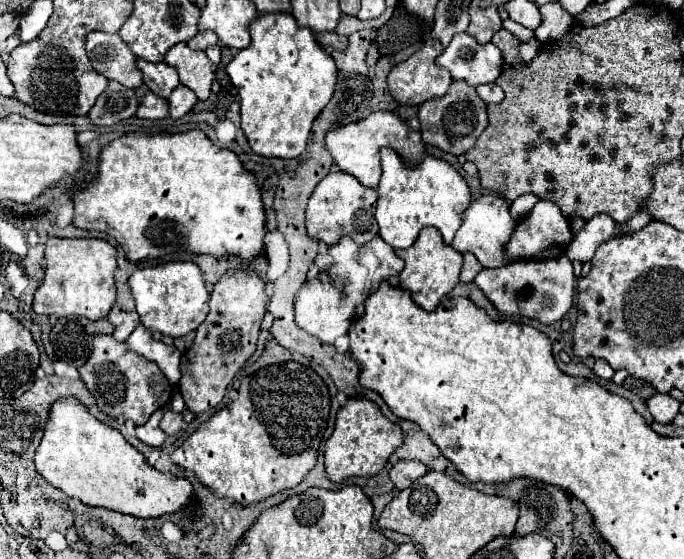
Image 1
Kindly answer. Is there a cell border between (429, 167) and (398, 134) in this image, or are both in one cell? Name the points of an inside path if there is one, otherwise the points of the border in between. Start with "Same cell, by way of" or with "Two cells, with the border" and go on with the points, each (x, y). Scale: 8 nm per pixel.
Two cells, with the border (381, 174), (380, 150), (382, 148), (395, 150), (400, 155), (402, 162), (405, 162), (406, 166), (409, 167), (419, 166), (420, 162), (427, 155)

